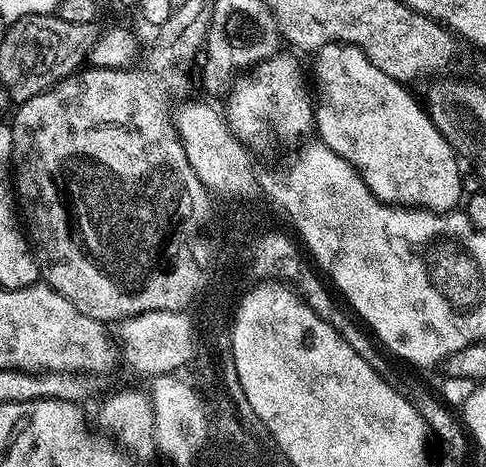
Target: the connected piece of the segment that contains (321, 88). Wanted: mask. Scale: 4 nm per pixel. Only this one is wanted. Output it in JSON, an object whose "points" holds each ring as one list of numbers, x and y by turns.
{"points":[[333,42,316,51,315,58,316,137,331,152,347,159,381,202,438,212,456,211,462,201,462,163,457,151,437,130,426,107,422,103,420,106,402,83,379,72,358,46]]}

